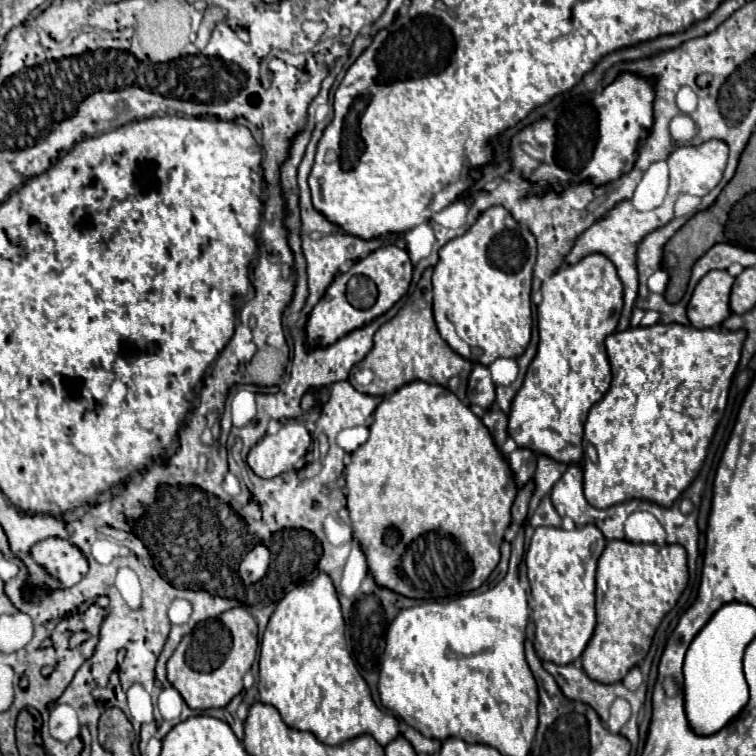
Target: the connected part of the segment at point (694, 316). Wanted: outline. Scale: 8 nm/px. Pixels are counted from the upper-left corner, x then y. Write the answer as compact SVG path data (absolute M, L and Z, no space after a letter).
M712 270L702 276L688 302L688 318L694 328L712 328L732 312L728 306L734 278L726 270Z

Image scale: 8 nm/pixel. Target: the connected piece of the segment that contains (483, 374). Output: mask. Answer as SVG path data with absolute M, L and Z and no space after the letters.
M474 364L474 370L468 378L468 394L472 404L480 404L482 408L492 406L494 402L494 382L490 378L490 370L484 364Z

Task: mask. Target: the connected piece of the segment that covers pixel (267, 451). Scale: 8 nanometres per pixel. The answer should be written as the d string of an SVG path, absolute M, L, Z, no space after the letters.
M288 420L276 434L266 434L248 452L248 466L260 478L276 478L296 466L310 446L308 430L296 420Z

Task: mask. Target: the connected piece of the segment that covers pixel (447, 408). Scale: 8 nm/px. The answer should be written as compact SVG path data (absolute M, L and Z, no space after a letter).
M422 380L410 382L396 390L394 394L386 396L376 412L374 420L370 424L370 436L368 440L352 452L352 462L346 466L346 498L348 498L348 514L352 522L352 532L360 540L366 556L368 556L368 568L374 580L380 586L386 586L402 596L418 598L418 600L436 600L436 598L454 598L466 592L472 592L484 584L484 580L492 574L492 570L498 566L500 560L500 544L504 540L504 532L512 522L512 504L516 500L516 480L512 480L512 470L500 448L496 446L490 430L482 424L482 420L464 404L460 402L450 390L442 388L440 384L428 384Z

